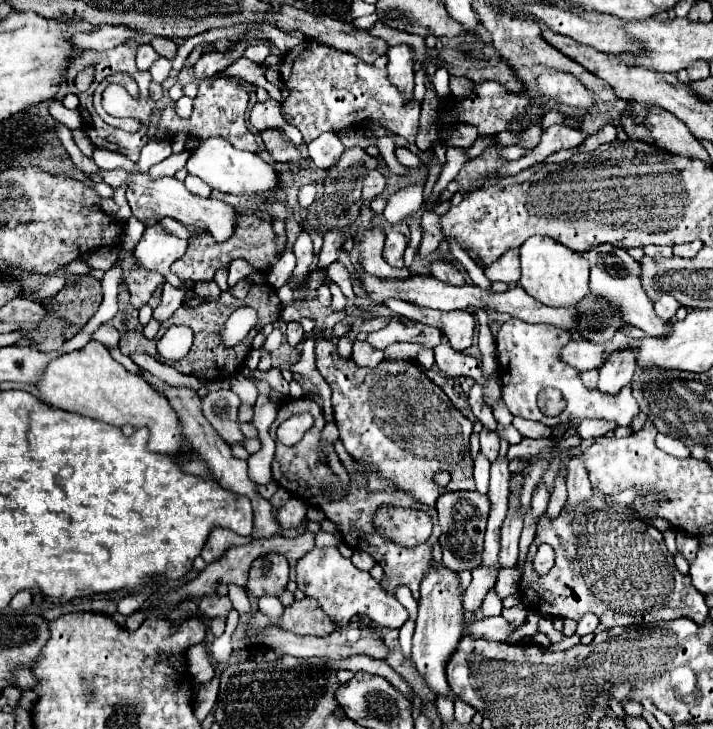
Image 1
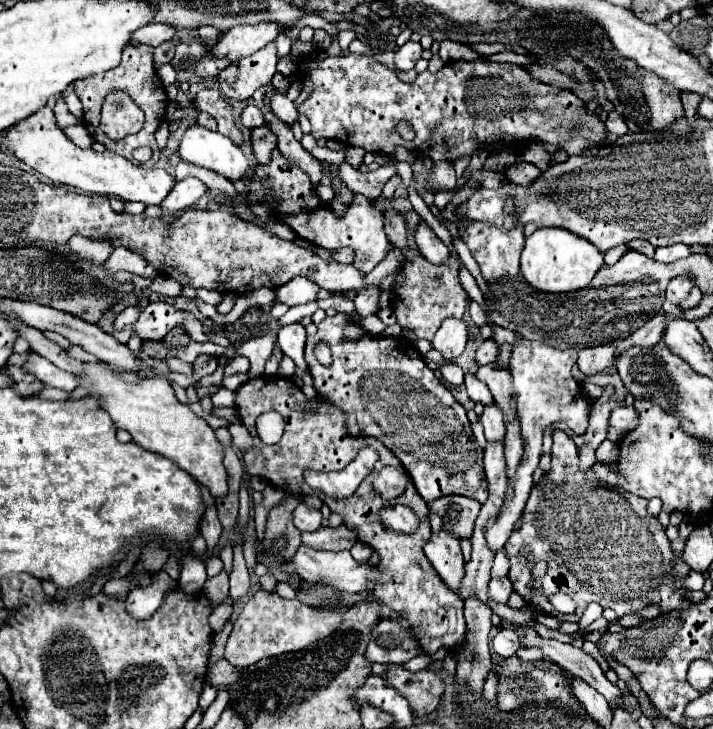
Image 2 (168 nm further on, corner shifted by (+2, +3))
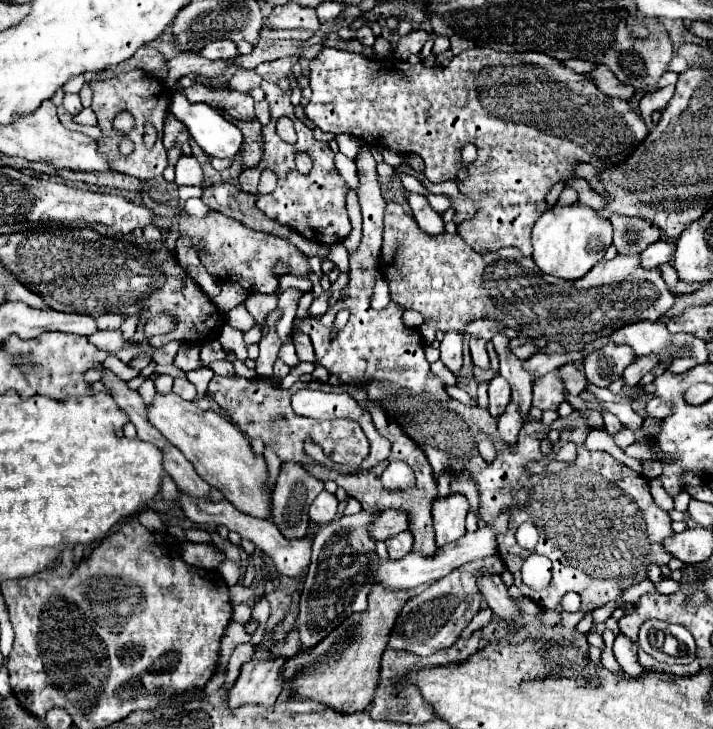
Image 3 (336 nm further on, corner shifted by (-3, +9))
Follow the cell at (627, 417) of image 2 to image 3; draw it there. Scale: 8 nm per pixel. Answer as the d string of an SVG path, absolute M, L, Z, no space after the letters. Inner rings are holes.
M650 399L648 405L644 407L644 413L646 417L654 417L654 419L664 419L668 413L670 413L670 405L664 403L662 399Z

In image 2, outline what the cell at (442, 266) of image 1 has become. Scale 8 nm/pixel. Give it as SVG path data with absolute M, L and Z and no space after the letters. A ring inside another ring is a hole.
M421 221L415 229L415 243L417 243L421 255L425 255L425 259L435 265L445 263L449 259L447 245L433 233L433 229L425 221Z

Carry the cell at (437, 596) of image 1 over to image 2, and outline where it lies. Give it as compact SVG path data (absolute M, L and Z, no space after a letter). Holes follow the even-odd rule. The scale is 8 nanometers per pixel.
M441 529L439 533L431 535L431 539L423 547L427 559L435 567L435 571L441 575L441 579L451 587L455 593L459 591L459 583L463 579L463 555L459 547L459 539L447 531Z

